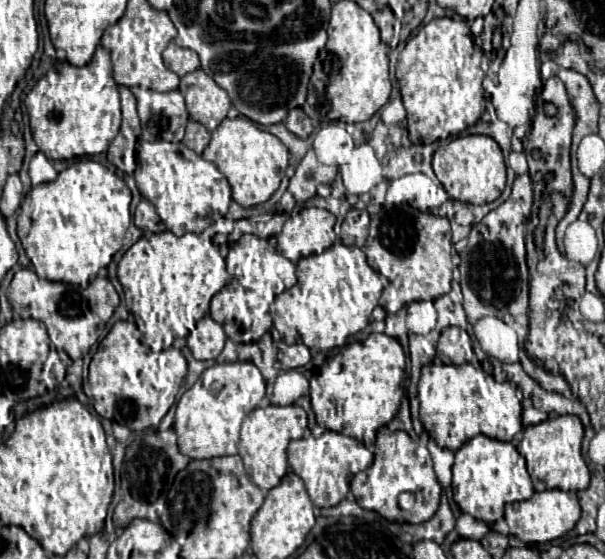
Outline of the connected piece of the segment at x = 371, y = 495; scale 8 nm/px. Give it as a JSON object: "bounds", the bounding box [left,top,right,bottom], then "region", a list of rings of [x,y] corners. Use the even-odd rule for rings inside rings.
{"bounds":[350,432,442,524],"region":[[[406,432],[378,434],[374,446],[374,464],[368,470],[358,472],[350,482],[356,502],[366,510],[378,512],[390,522],[422,524],[430,520],[438,510],[442,488],[436,480],[428,448],[414,442]]]}

